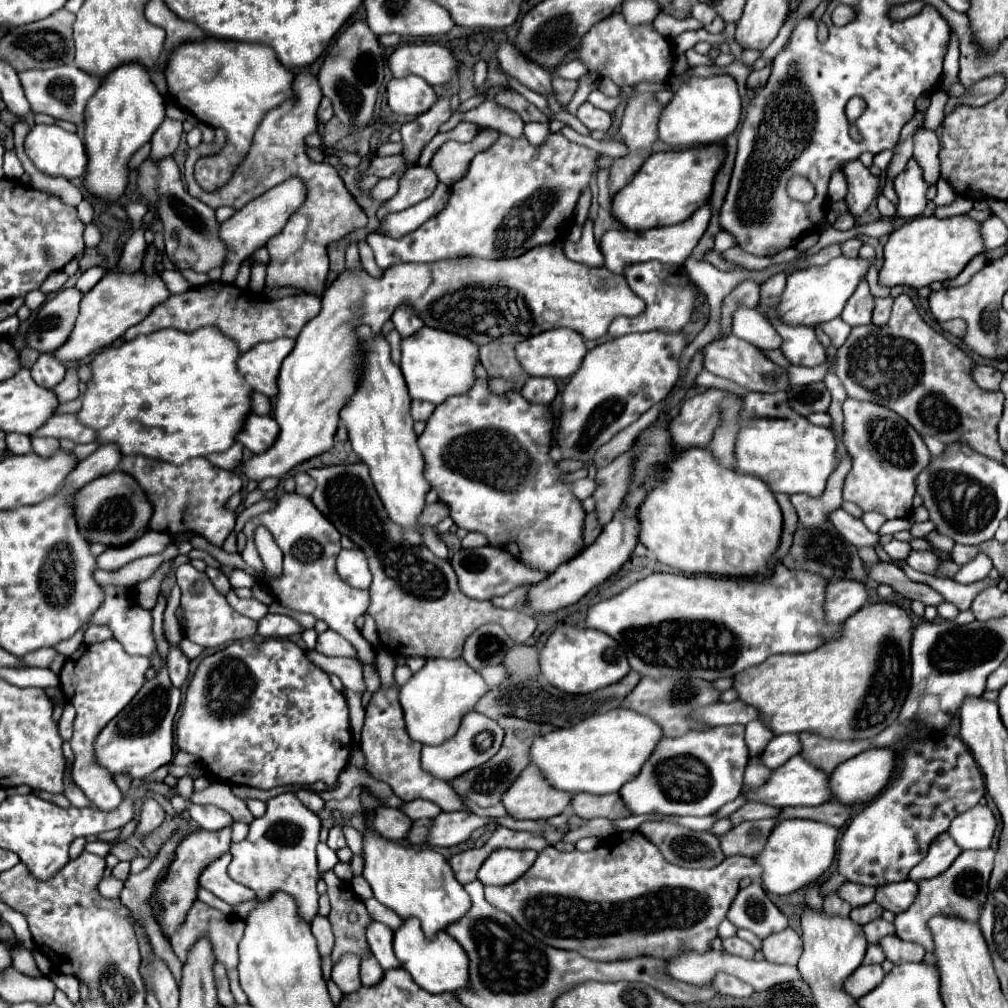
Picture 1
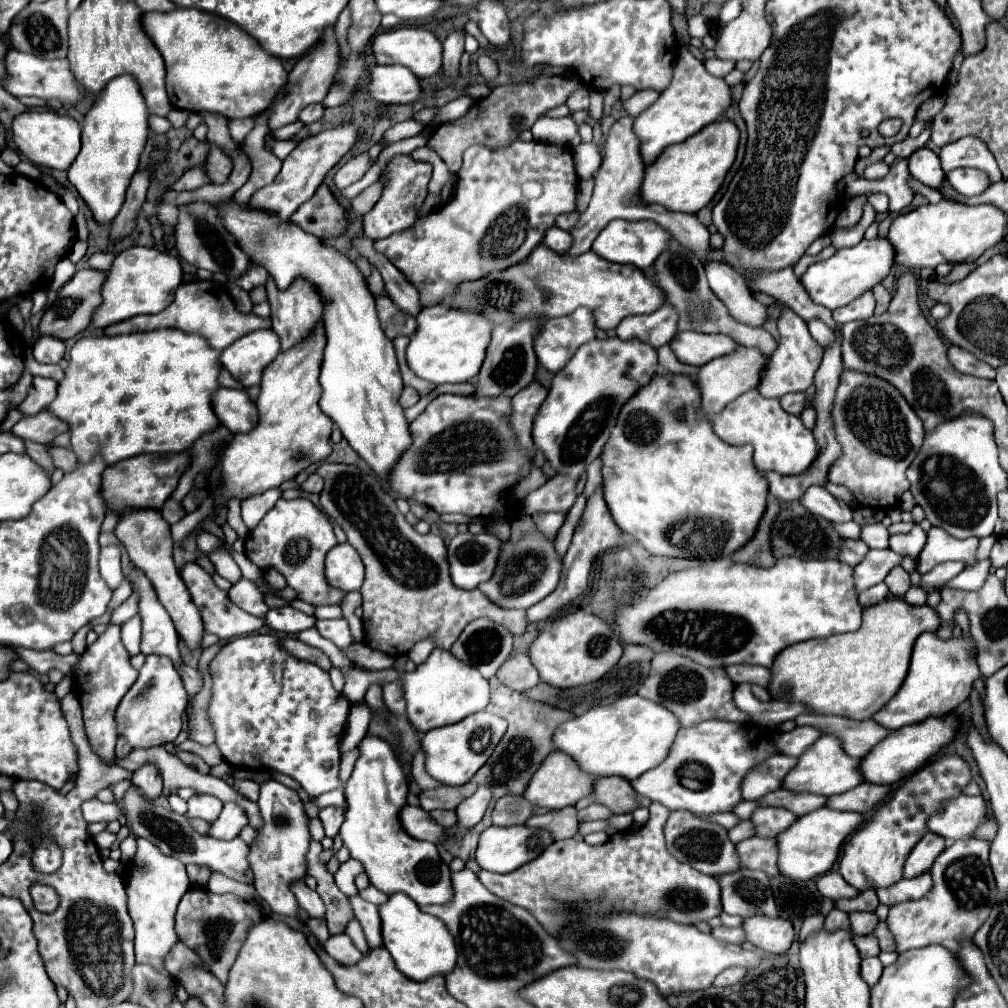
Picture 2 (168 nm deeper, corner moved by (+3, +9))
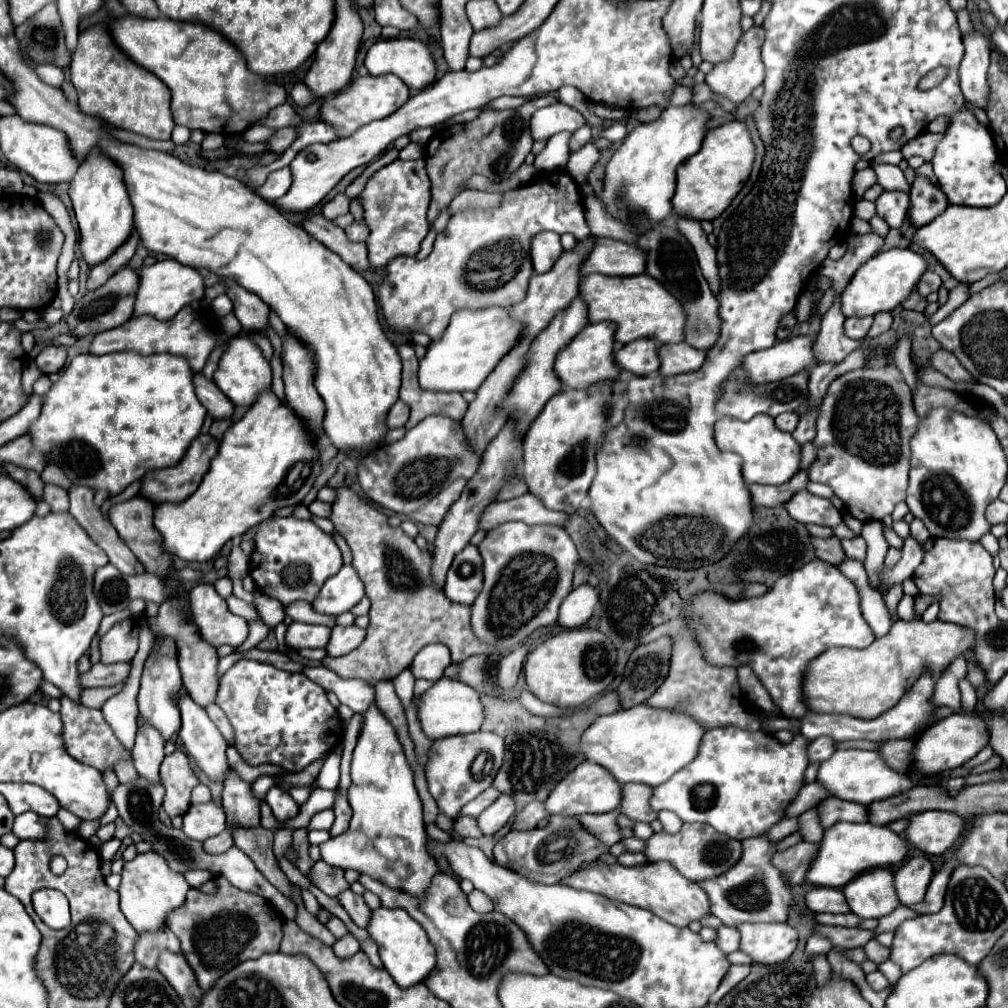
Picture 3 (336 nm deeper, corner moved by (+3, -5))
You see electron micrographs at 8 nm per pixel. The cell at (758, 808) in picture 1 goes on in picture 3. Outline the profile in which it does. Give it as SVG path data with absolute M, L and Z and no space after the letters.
M827 798L819 804L819 812L821 812L821 826L829 828L831 824L837 822L869 822L869 806L861 806L859 802L845 802L841 798Z

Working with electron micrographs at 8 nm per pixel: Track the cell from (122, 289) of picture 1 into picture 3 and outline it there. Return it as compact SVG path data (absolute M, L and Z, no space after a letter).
M161 260L153 266L143 266L141 272L141 286L137 290L137 302L135 302L135 314L133 316L143 316L151 314L157 320L169 320L173 318L183 306L191 304L193 300L201 300L205 296L205 282L203 276L191 268L183 266L177 260Z

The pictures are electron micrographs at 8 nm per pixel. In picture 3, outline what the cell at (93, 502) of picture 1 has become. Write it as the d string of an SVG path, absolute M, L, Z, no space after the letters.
M199 434L199 436L191 442L189 450L185 452L185 456L181 458L181 462L179 462L177 466L173 466L173 468L163 468L163 470L151 470L149 474L145 474L143 486L141 486L141 496L151 498L155 504L159 504L159 502L181 502L181 500L189 498L189 496L197 490L197 486L201 484L203 476L207 474L209 464L211 464L211 460L215 458L217 450L219 450L219 442L217 442L213 436L209 436L209 434Z

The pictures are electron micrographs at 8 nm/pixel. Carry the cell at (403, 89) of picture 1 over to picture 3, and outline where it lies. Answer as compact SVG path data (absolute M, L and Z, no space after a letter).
M395 74L355 76L341 92L323 100L323 104L319 108L319 118L335 130L337 138L351 136L357 128L361 128L373 120L387 118L389 114L393 114L397 108L401 108L409 100L409 88L405 86L405 82L401 82L401 84L399 82L401 82L401 78L397 78Z

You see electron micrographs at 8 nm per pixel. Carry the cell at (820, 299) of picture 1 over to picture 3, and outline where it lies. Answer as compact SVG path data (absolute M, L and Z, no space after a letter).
M893 248L887 252L875 254L869 262L865 262L841 298L841 310L845 316L875 316L879 312L893 312L901 302L905 302L921 276L929 270L929 262L911 248Z

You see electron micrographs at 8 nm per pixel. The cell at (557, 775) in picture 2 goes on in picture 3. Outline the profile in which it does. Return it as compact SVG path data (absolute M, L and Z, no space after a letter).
M583 762L577 766L571 774L567 774L555 790L549 794L545 806L549 814L563 814L563 816L579 816L579 814L605 814L615 810L621 804L621 784L605 770L603 766L597 766L595 762Z

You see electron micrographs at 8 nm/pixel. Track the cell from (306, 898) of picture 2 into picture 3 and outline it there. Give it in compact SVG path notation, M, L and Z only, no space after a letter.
M233 826L233 840L239 850L243 850L263 872L263 876L279 888L285 896L291 896L291 886L287 876L277 864L277 858L273 856L273 830L267 830L263 826L257 828L243 828L243 826Z

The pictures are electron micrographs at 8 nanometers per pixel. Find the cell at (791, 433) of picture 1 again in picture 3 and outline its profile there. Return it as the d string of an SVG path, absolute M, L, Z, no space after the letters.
M767 414L755 416L747 422L739 418L729 418L723 416L715 424L715 442L719 450L729 450L735 452L743 458L741 470L743 470L743 480L747 484L773 484L779 486L799 470L799 444L793 440L789 432L781 432L773 418Z

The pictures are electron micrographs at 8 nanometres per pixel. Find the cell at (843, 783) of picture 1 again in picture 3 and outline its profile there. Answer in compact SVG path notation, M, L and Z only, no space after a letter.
M951 714L945 720L939 720L933 726L929 726L921 734L921 738L917 738L917 744L913 748L913 760L915 760L915 766L923 772L923 776L931 776L931 774L939 774L939 772L963 766L987 744L989 744L989 728L981 716Z

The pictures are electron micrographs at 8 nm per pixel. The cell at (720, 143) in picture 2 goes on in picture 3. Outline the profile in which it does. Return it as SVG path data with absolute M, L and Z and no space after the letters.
M731 120L719 128L707 130L701 150L677 168L677 192L673 196L675 214L679 214L679 216L687 214L687 216L697 218L697 220L715 220L733 202L733 198L741 192L743 184L749 180L749 174L753 170L753 162L755 162L755 144L751 140L751 134L749 134L745 122Z

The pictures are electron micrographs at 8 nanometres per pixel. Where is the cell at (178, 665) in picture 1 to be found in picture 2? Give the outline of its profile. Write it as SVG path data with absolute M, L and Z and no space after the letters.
M185 664L185 668L179 668L179 674L181 674L181 680L185 684L187 694L197 694L201 690L203 680L201 680L201 676L199 676L199 672L195 668L191 668L191 666Z

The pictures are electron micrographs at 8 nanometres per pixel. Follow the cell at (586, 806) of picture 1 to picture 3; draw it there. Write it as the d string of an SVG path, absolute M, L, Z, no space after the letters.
M623 784L623 800L621 812L637 822L653 822L657 820L657 812L651 810L649 798L653 796L653 788L645 784Z

